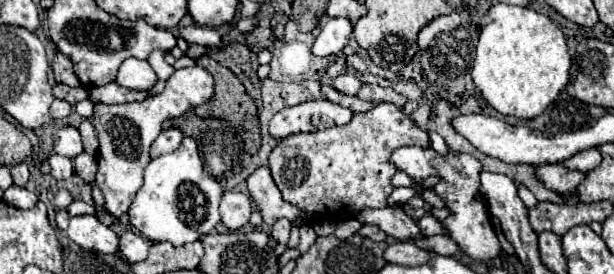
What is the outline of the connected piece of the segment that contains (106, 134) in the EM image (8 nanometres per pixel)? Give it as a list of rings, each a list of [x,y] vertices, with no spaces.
[[[182,68],[176,70],[168,82],[164,92],[158,96],[146,98],[142,102],[130,102],[130,104],[96,104],[92,124],[98,130],[100,138],[100,150],[98,150],[98,172],[96,172],[96,186],[102,190],[106,200],[106,210],[120,218],[128,212],[130,204],[134,202],[134,196],[138,194],[142,186],[142,172],[150,162],[148,148],[160,134],[162,122],[168,118],[182,116],[186,110],[204,104],[214,94],[214,80],[212,76],[200,68]]]

